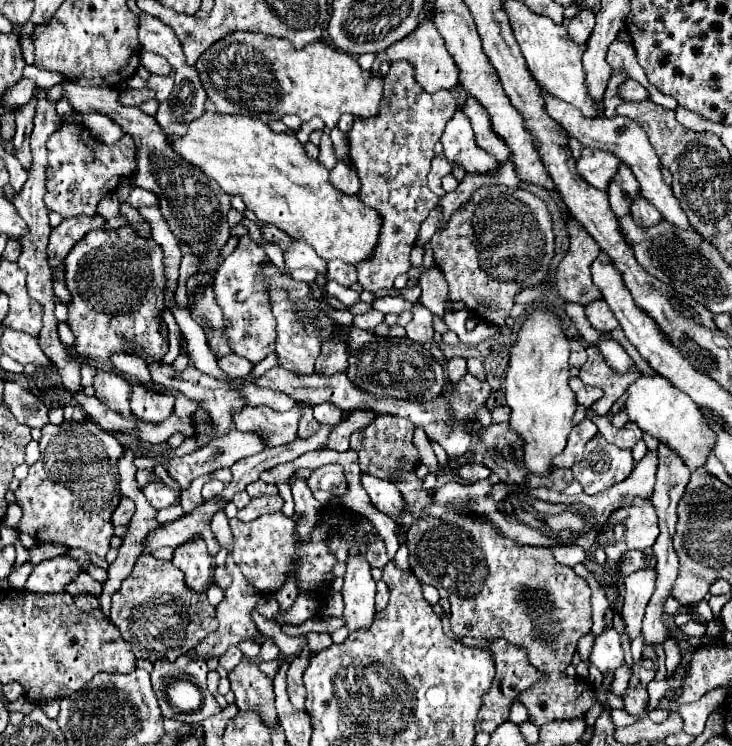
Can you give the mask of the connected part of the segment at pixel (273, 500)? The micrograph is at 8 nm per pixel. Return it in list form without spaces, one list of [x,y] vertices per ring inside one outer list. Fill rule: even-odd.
[[[277,494],[273,496],[263,495],[258,499],[251,499],[250,503],[238,511],[240,521],[252,521],[260,515],[279,511],[284,504],[282,497]]]

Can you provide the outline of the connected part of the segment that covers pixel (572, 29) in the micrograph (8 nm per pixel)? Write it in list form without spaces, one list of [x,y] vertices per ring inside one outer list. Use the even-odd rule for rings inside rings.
[[[582,9],[578,15],[574,15],[568,21],[566,27],[568,27],[570,39],[578,45],[584,45],[588,41],[588,35],[592,33],[592,27],[594,27],[594,13],[590,9]]]

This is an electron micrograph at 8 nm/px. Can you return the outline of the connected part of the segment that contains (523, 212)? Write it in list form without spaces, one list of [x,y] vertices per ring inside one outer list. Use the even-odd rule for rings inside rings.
[[[494,185],[494,187],[482,187],[478,189],[460,209],[456,209],[450,217],[450,221],[446,223],[444,229],[436,231],[434,237],[430,239],[430,245],[432,245],[432,251],[434,251],[434,263],[440,267],[440,271],[444,273],[448,285],[450,285],[450,299],[452,301],[462,301],[464,305],[468,305],[466,309],[478,317],[482,323],[488,323],[488,325],[496,325],[496,327],[504,327],[506,325],[506,319],[510,317],[510,311],[514,307],[514,297],[522,291],[522,289],[528,289],[528,287],[534,287],[538,283],[542,283],[548,273],[550,273],[550,261],[554,257],[554,233],[552,233],[552,221],[550,221],[550,213],[546,209],[546,205],[532,193],[524,191],[524,189],[510,189],[510,187],[504,187],[504,185]]]

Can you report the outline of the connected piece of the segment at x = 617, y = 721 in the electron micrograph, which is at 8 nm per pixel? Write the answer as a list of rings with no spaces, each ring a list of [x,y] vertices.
[[[612,709],[610,719],[612,719],[614,727],[626,727],[626,725],[634,723],[634,719],[630,719],[630,715],[626,711],[622,711],[622,709]]]

